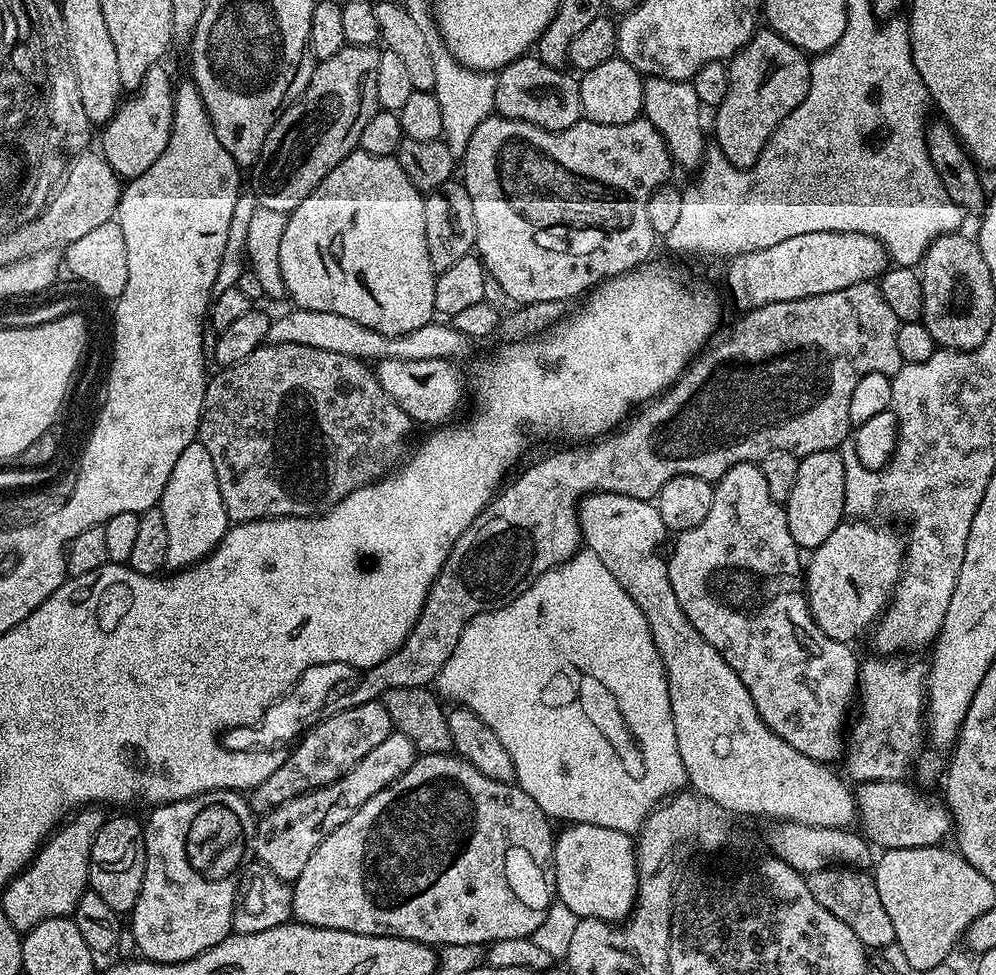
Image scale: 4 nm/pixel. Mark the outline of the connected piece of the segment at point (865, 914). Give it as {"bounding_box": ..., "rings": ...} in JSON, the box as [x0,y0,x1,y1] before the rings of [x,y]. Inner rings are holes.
{"bounding_box":[806,866,895,950],"rings":[[[837,866],[807,873],[806,879],[810,886],[810,894],[814,894],[814,898],[818,898],[818,902],[826,906],[826,910],[830,910],[834,918],[846,922],[846,926],[850,926],[850,930],[858,934],[865,949],[883,950],[895,941],[894,925],[891,924],[886,909],[882,906],[882,897],[878,895],[876,881],[867,871]]]}

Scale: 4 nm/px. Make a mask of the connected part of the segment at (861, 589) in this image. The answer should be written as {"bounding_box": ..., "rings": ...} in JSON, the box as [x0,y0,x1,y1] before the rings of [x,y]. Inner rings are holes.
{"bounding_box":[806,518,906,644],"rings":[[[859,518],[841,522],[822,542],[822,546],[811,549],[806,560],[806,591],[808,593],[808,609],[814,622],[830,638],[848,644],[856,640],[888,607],[896,584],[900,581],[900,571],[904,569],[904,550],[906,547],[902,536],[892,526],[877,526],[875,523]]]}

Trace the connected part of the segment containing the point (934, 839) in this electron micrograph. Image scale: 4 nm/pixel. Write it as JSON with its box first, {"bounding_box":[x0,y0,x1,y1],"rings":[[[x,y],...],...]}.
{"bounding_box":[855,780,953,849],"rings":[[[879,780],[860,784],[855,789],[859,831],[877,849],[934,848],[953,835],[952,816],[943,799],[923,796],[917,787],[909,784],[904,780]]]}

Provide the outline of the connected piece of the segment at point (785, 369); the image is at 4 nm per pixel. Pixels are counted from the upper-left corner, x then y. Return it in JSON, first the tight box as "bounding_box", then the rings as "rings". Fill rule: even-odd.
{"bounding_box":[327,282,905,713],"rings":[[[876,282],[846,286],[846,290],[834,290],[830,294],[814,294],[814,298],[798,298],[794,302],[770,302],[766,306],[753,308],[752,311],[743,313],[739,318],[741,320],[733,326],[732,333],[721,344],[709,343],[668,391],[657,396],[656,399],[648,401],[615,432],[589,443],[587,446],[566,446],[568,448],[562,452],[556,452],[553,456],[548,456],[545,460],[530,465],[513,484],[511,482],[505,483],[500,491],[492,497],[491,502],[480,511],[480,516],[474,518],[474,522],[470,522],[470,526],[466,526],[466,530],[460,535],[458,542],[454,542],[438,578],[434,578],[434,582],[430,586],[428,597],[422,606],[422,614],[416,625],[410,630],[406,642],[402,642],[402,646],[394,654],[390,654],[390,658],[378,662],[373,668],[363,669],[360,681],[354,690],[333,697],[327,704],[327,711],[329,713],[341,712],[342,710],[350,710],[350,706],[362,706],[362,702],[380,700],[386,694],[386,690],[391,688],[428,688],[435,681],[442,666],[446,666],[454,646],[458,646],[462,630],[475,616],[490,610],[498,610],[502,606],[514,602],[514,598],[526,594],[526,590],[530,590],[530,586],[534,586],[534,582],[538,582],[538,578],[542,578],[542,574],[546,574],[559,564],[566,563],[571,556],[581,551],[582,537],[580,535],[578,505],[583,497],[594,492],[609,492],[639,500],[655,501],[662,486],[666,486],[666,482],[670,482],[670,478],[693,476],[715,482],[722,479],[736,464],[757,463],[774,450],[786,450],[790,454],[801,457],[839,449],[840,445],[845,443],[850,436],[848,415],[850,396],[854,392],[854,386],[857,386],[858,382],[866,377],[866,374],[896,376],[898,370],[905,365],[902,354],[898,354],[898,330],[901,322],[894,314],[894,310],[890,310],[890,302],[886,302],[886,298],[882,298],[880,285]]]}

